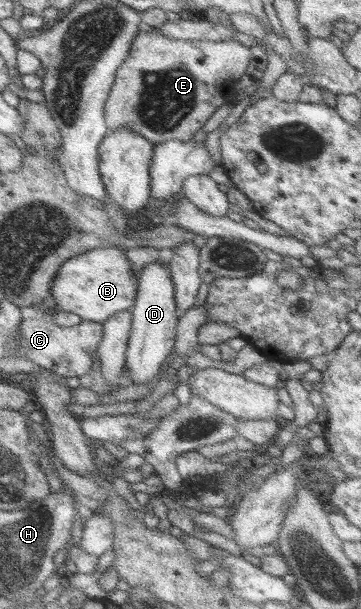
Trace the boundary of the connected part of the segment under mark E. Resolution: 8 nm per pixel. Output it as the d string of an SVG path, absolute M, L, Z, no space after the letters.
M155 29L142 30L131 39L130 47L126 57L122 60L122 63L116 68L114 74L114 80L108 93L108 98L105 100L103 109L105 115L105 125L107 126L107 132L114 132L120 130L120 127L126 128L126 130L132 130L134 134L139 134L140 137L148 141L152 146L169 141L177 140L182 142L188 142L192 138L192 134L198 132L203 127L203 124L210 118L210 116L216 111L220 105L225 105L236 99L236 84L242 77L248 62L250 61L249 42L224 40L224 41L180 41L175 38L164 37L162 33L157 33Z

